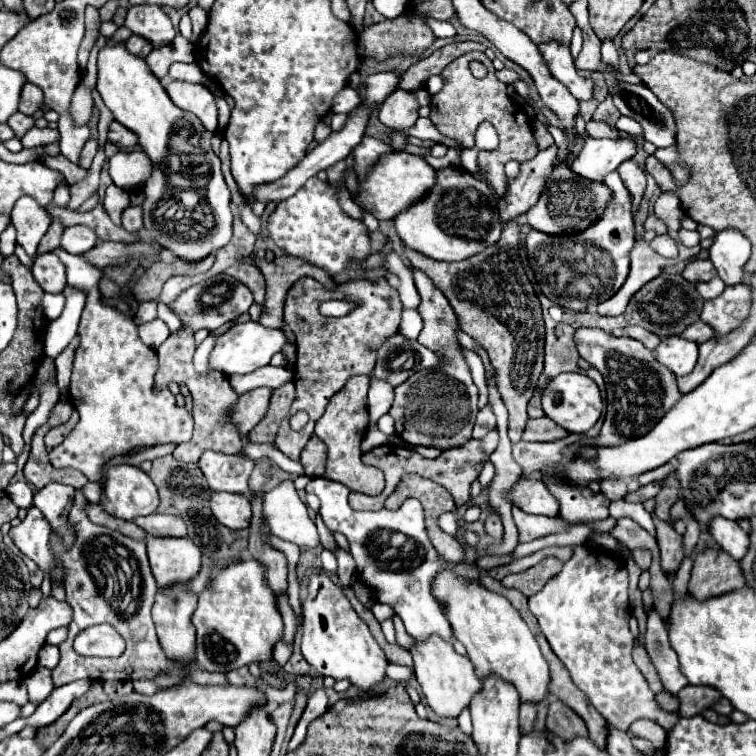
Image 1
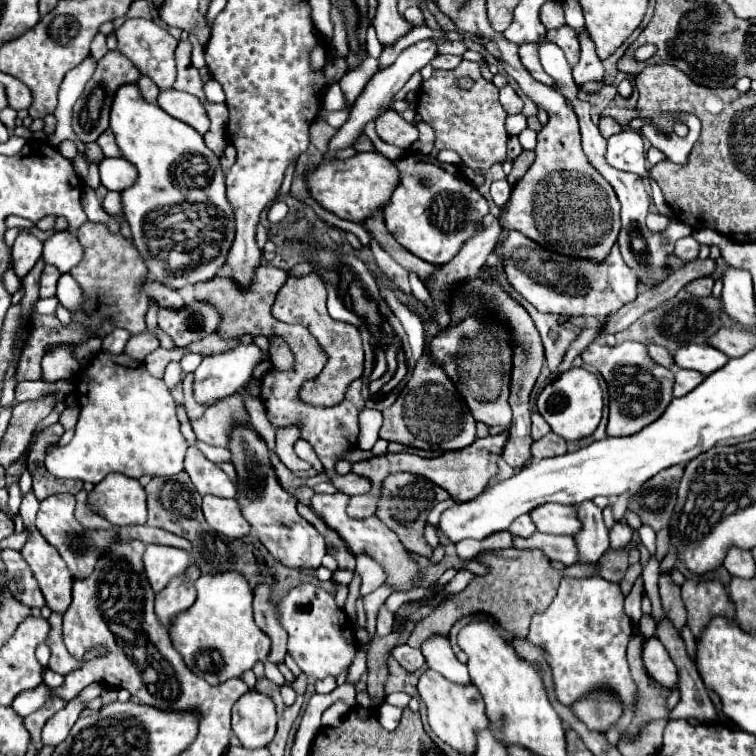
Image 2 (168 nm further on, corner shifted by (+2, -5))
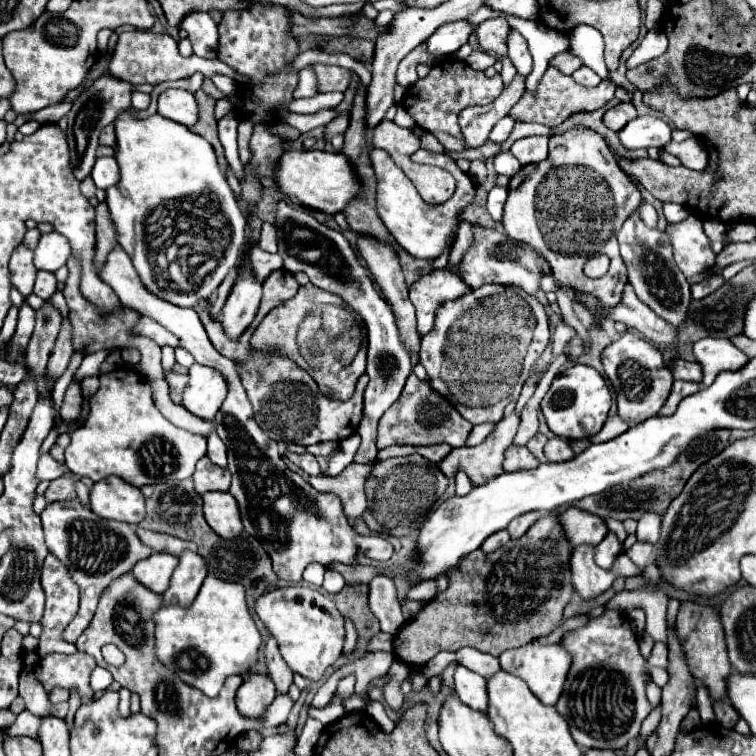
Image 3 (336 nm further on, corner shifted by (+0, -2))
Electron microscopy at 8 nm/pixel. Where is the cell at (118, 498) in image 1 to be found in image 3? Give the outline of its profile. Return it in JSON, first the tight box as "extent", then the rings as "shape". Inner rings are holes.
{"extent":[91,477,145,525],"shape":[[[107,477],[91,489],[91,511],[103,519],[139,525],[145,517],[145,497],[135,485],[119,477]]]}

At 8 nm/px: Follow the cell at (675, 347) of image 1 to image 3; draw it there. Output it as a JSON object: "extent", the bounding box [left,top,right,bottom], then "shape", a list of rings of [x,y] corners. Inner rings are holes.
{"extent":[693,339,747,385],"shape":[[[699,339],[693,345],[693,355],[703,367],[703,385],[711,385],[721,371],[735,371],[747,363],[747,355],[729,339]]]}

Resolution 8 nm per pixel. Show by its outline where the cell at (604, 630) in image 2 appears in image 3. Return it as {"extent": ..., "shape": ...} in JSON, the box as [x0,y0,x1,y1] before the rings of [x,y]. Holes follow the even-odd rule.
{"extent":[501,639,571,705],"shape":[[[533,639],[533,643],[525,643],[517,649],[507,649],[501,657],[501,667],[505,671],[511,671],[513,675],[527,681],[531,691],[539,697],[545,705],[555,705],[559,701],[559,695],[563,693],[563,683],[567,681],[567,671],[571,667],[571,653],[557,641],[557,643],[541,643],[539,639]]]}

